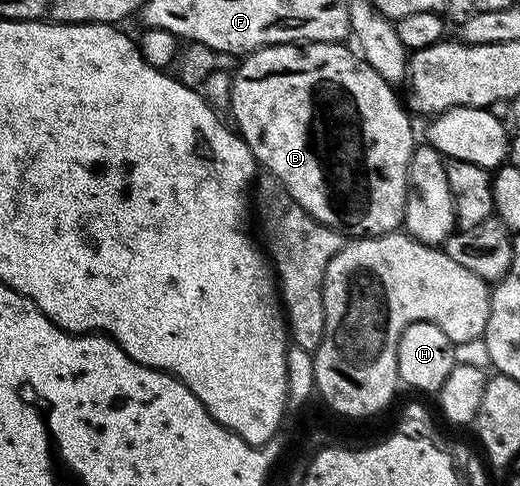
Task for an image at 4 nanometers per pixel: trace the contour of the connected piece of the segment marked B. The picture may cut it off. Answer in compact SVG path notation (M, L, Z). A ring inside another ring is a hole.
M306 42L287 46L264 46L240 59L241 67L231 78L231 115L237 121L236 129L244 138L253 157L268 173L274 174L284 184L287 192L306 210L315 221L325 226L342 228L346 226L357 236L391 234L400 231L405 225L405 205L409 191L409 165L415 149L413 126L409 123L411 114L397 99L397 90L387 80L371 68L371 64L356 49L348 50L348 45L339 42Z

